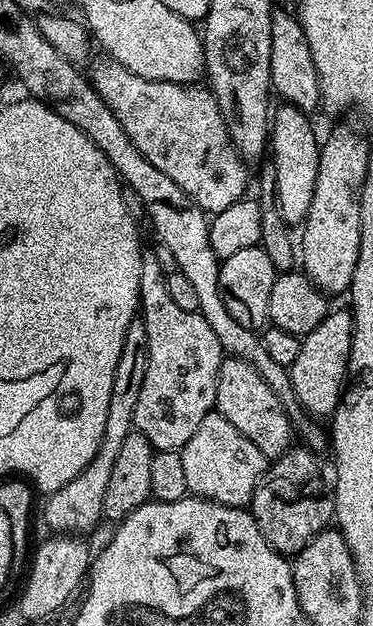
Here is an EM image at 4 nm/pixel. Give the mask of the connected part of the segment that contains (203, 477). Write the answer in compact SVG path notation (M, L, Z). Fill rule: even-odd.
M216 410L209 412L207 418L199 422L199 430L191 434L191 442L187 442L179 451L189 492L202 500L214 500L217 504L236 508L245 508L252 501L253 491L267 467L265 455Z

